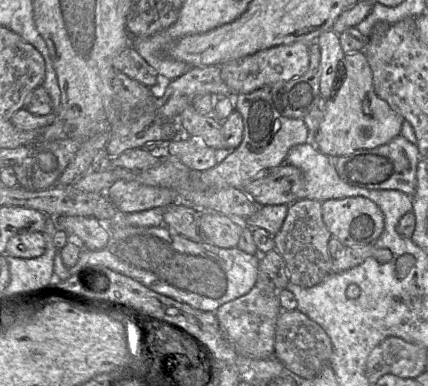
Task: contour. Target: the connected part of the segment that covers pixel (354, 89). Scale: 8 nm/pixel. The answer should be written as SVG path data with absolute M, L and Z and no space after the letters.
M364 51L345 53L343 66L344 81L333 97L326 101L326 112L318 130L311 140L316 148L330 158L337 158L361 149L373 149L384 145L401 133L404 117L387 101L379 97L374 89L373 74Z

